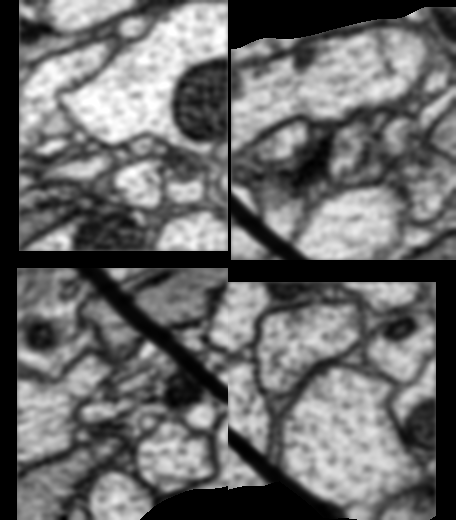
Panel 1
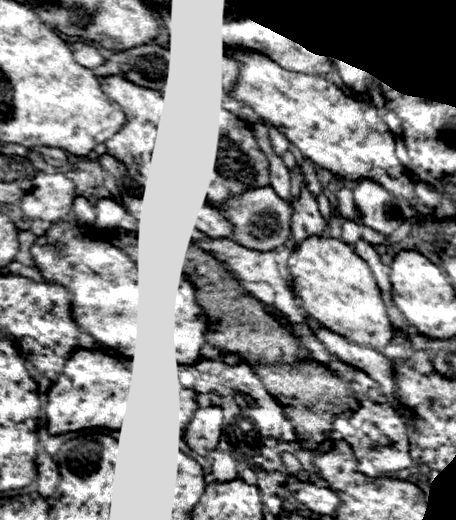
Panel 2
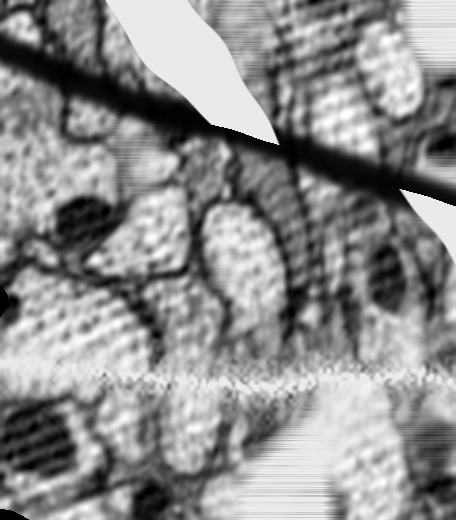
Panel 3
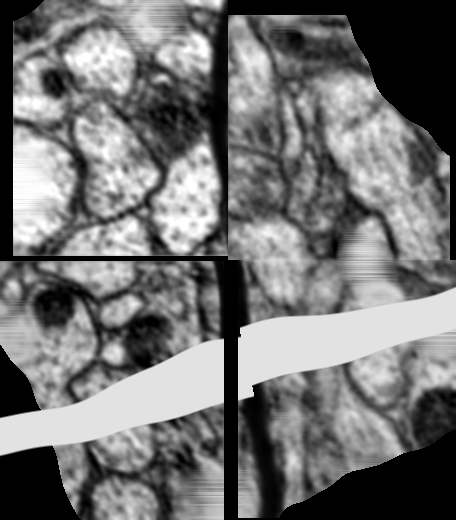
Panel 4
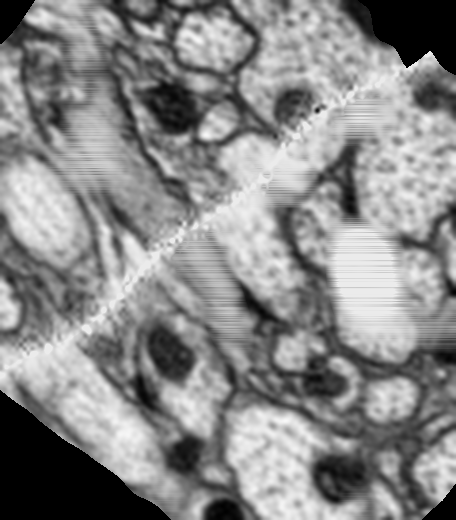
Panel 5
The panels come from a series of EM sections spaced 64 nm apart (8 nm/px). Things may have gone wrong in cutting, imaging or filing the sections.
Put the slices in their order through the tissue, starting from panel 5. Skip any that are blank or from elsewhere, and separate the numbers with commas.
5, 3, 2, 4, 1

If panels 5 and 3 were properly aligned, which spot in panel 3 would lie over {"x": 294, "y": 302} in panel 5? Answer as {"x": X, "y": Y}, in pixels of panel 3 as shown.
{"x": 260, "y": 339}

